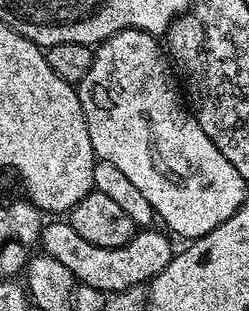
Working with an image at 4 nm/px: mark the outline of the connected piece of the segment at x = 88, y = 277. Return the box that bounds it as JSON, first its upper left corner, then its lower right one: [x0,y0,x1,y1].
[41,221,173,292]

